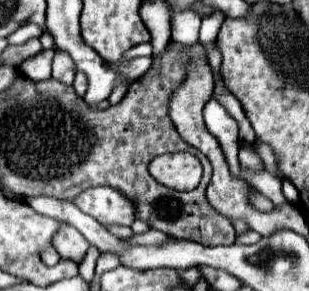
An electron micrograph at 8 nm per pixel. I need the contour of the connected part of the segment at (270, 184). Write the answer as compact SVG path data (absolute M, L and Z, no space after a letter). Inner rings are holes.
M242 169L242 179L246 179L252 187L256 187L262 195L266 195L274 205L284 203L284 195L282 195L282 187L280 187L280 179L262 171L262 173L248 173Z

